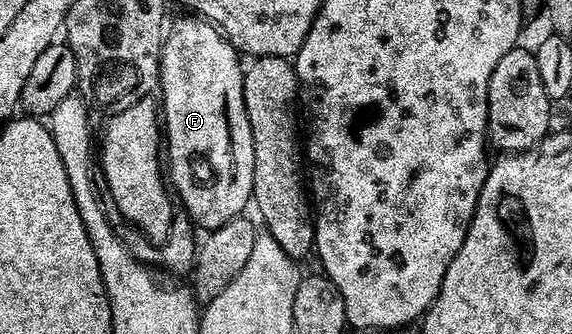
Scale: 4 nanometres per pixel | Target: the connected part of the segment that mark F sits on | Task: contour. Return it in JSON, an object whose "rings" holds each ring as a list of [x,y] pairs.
{"rings":[[[182,16],[186,18],[182,18],[179,20],[178,23],[174,26],[174,31],[167,33],[165,35],[163,44],[162,44],[162,59],[160,60],[160,76],[158,77],[158,81],[160,83],[160,95],[162,94],[162,98],[160,96],[160,114],[161,117],[164,119],[164,150],[165,153],[168,155],[170,153],[170,172],[168,168],[168,178],[171,182],[174,181],[174,186],[172,185],[173,193],[176,195],[178,193],[178,198],[180,201],[181,209],[185,210],[187,214],[190,215],[191,222],[197,224],[199,227],[203,226],[203,231],[209,232],[212,230],[215,230],[217,226],[224,225],[225,222],[228,220],[232,220],[233,218],[239,217],[243,213],[242,210],[247,205],[248,207],[251,205],[252,202],[252,195],[254,192],[254,153],[252,152],[252,128],[248,124],[248,112],[244,108],[244,84],[242,83],[242,75],[244,73],[244,66],[243,63],[238,63],[238,58],[240,59],[239,51],[234,49],[233,44],[228,41],[228,39],[225,38],[225,36],[222,34],[222,31],[218,29],[218,27],[213,26],[212,23],[207,22],[205,18],[199,18],[197,16]]]}

